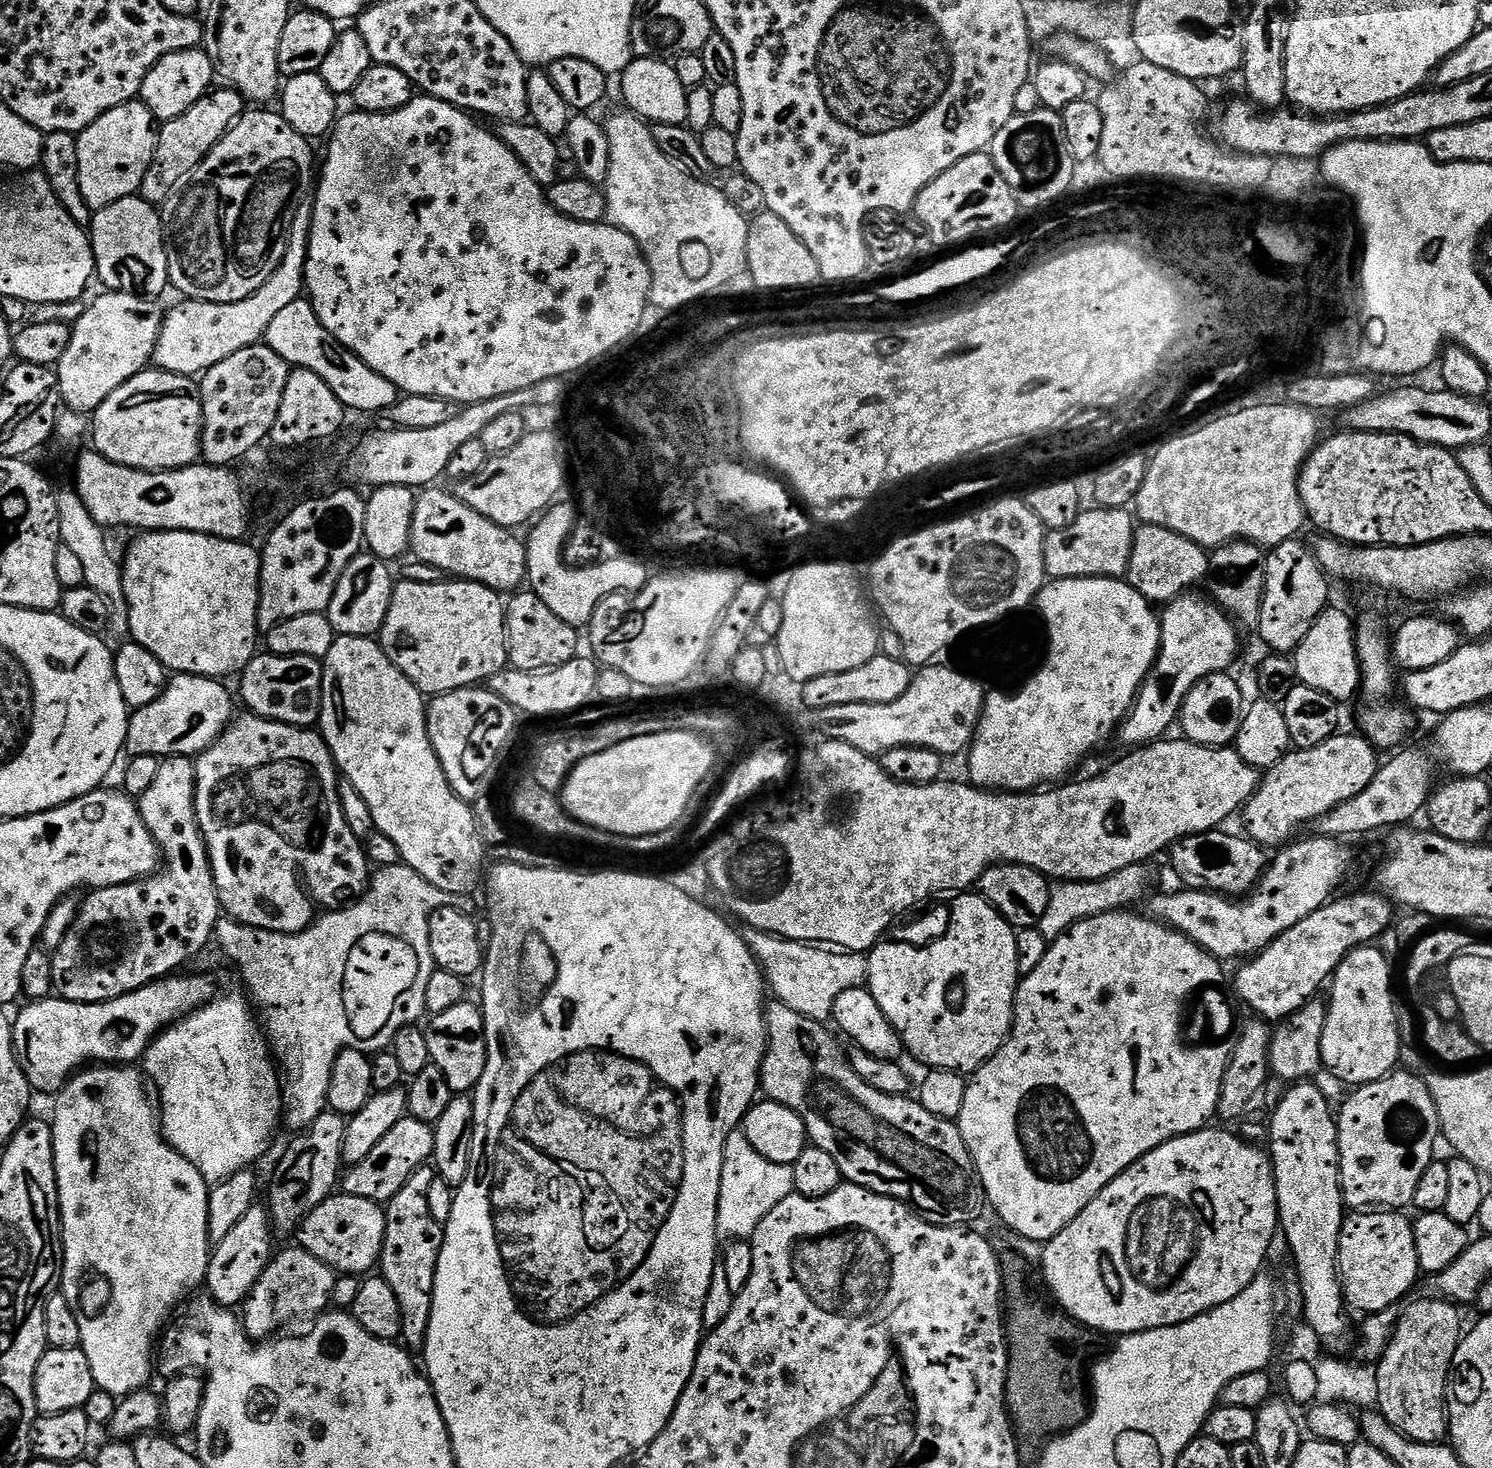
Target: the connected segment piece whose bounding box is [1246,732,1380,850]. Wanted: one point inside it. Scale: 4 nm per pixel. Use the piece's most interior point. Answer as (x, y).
(1307, 783)

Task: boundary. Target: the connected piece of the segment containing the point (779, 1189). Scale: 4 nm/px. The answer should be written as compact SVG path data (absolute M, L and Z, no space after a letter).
M743 1130L732 1132L730 1138L726 1138L722 1186L720 1187L718 1218L716 1219L716 1227L721 1237L728 1236L729 1241L747 1241L754 1234L758 1222L762 1222L762 1218L766 1218L766 1214L770 1214L770 1210L774 1210L774 1206L778 1206L778 1202L782 1202L782 1198L793 1195L793 1192L794 1170L790 1164L779 1164L770 1162L770 1158L762 1158L762 1154L758 1154L758 1150L754 1150L754 1146L750 1146Z

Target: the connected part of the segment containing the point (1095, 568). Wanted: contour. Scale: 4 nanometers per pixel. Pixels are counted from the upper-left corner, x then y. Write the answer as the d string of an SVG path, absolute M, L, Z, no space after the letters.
M1101 508L1081 511L1080 516L1070 526L1051 529L1044 538L1044 571L1053 580L1069 580L1070 578L1117 578L1127 577L1130 566L1130 554L1137 525L1132 524L1133 513L1128 508Z

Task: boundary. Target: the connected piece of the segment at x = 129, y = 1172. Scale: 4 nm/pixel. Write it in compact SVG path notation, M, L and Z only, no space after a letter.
M100 1064L99 1066L88 1066L83 1070L77 1071L75 1075L69 1079L64 1085L64 1089L58 1093L60 1100L56 1104L56 1113L50 1116L52 1125L52 1145L54 1146L54 1166L56 1167L56 1189L58 1190L58 1198L60 1199L60 1235L62 1237L62 1291L66 1302L70 1302L70 1310L74 1310L74 1318L78 1318L78 1330L80 1331L79 1348L86 1354L86 1358L90 1362L90 1370L94 1374L94 1382L97 1389L102 1392L109 1392L114 1397L123 1398L129 1396L132 1392L139 1392L145 1387L144 1384L151 1378L152 1372L154 1376L154 1345L157 1343L158 1337L161 1335L162 1329L165 1327L166 1321L179 1309L185 1300L189 1299L205 1283L207 1278L208 1259L210 1255L210 1241L208 1239L208 1193L210 1185L208 1181L202 1178L202 1174L190 1163L190 1161L182 1154L178 1154L178 1150L174 1150L168 1145L160 1130L160 1121L158 1119L158 1108L148 1097L148 1092L144 1089L146 1085L145 1077L142 1075L141 1069L136 1066L117 1066L115 1064Z

